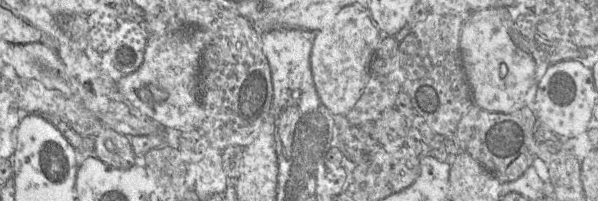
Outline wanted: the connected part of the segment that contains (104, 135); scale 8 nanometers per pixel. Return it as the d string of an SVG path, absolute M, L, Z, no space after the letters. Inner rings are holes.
M104 127L95 137L94 155L101 161L118 169L128 169L135 164L144 165L144 157L136 157L129 137Z

